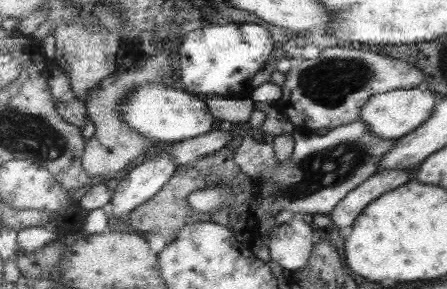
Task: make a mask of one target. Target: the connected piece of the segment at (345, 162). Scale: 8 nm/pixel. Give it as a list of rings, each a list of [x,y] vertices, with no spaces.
[[[361,119],[338,126],[326,134],[294,131],[291,154],[281,162],[273,155],[272,146],[249,133],[235,142],[233,159],[254,183],[258,215],[277,215],[283,210],[311,215],[331,213],[347,192],[373,176],[378,160],[395,140],[381,140],[366,129]]]

